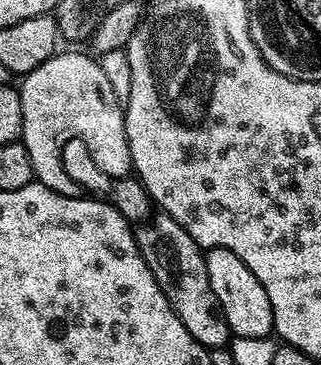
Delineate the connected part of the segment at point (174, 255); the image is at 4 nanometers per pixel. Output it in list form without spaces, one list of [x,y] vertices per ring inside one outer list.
[[[162,213],[157,219],[154,227],[142,225],[136,231],[138,248],[148,269],[152,269],[152,277],[156,277],[176,317],[184,321],[184,329],[188,329],[188,333],[192,333],[192,337],[196,337],[200,345],[207,349],[222,346],[225,348],[231,342],[232,332],[222,312],[220,301],[216,301],[216,293],[212,293],[203,248],[199,247],[196,241],[192,241],[188,232],[170,215]]]

